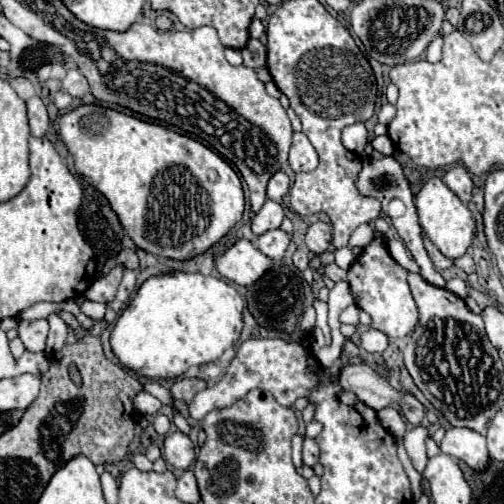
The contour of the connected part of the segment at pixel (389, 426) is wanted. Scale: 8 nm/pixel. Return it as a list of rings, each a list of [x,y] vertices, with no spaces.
[[[385,407],[385,409],[381,409],[377,415],[379,415],[381,425],[383,425],[393,437],[403,437],[403,435],[405,435],[407,425],[405,425],[405,421],[403,421],[403,417],[401,417],[401,413],[399,413],[397,409]]]

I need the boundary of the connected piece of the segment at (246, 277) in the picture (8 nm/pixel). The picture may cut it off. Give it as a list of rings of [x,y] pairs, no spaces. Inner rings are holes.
[[[241,239],[221,257],[217,257],[215,265],[225,279],[247,287],[263,277],[267,269],[271,269],[271,259],[265,257],[257,247],[253,247],[251,241]]]

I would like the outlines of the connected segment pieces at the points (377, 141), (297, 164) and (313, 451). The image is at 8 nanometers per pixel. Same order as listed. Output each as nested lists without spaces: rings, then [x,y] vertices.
[[[379,135],[379,137],[373,137],[371,139],[371,145],[375,151],[383,153],[383,155],[393,155],[395,153],[395,147],[391,143],[391,139],[387,135]]]
[[[293,133],[293,143],[289,151],[289,165],[295,173],[301,171],[313,171],[319,165],[317,151],[309,143],[309,139],[303,133]]]
[[[305,437],[305,443],[303,443],[303,463],[313,467],[317,461],[319,461],[319,445],[317,445],[315,439]]]

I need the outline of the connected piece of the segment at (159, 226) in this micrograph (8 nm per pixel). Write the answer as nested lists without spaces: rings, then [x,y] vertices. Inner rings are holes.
[[[81,105],[61,115],[59,135],[75,159],[77,175],[105,195],[127,235],[147,253],[173,261],[193,259],[225,237],[243,217],[243,187],[239,175],[217,153],[191,137],[101,105]]]

